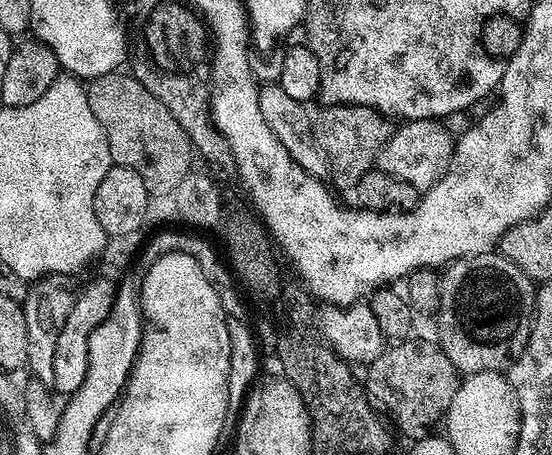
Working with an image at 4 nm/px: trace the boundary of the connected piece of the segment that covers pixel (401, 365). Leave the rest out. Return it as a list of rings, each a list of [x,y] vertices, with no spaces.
[[[405,339],[391,347],[385,348],[367,366],[368,381],[366,380],[366,392],[377,406],[389,409],[396,416],[395,428],[405,433],[411,439],[419,439],[429,432],[431,425],[438,426],[445,420],[445,414],[454,399],[456,388],[458,386],[458,370],[452,366],[450,359],[444,350],[435,344],[427,345],[424,341],[412,341]]]

